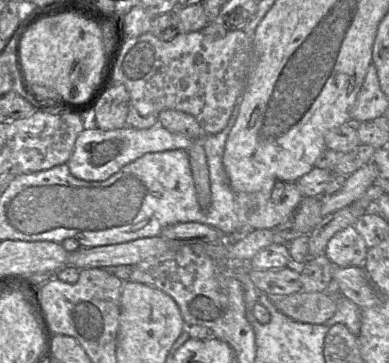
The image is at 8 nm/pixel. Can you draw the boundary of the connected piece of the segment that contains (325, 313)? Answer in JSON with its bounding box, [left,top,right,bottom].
[268,292,340,324]

